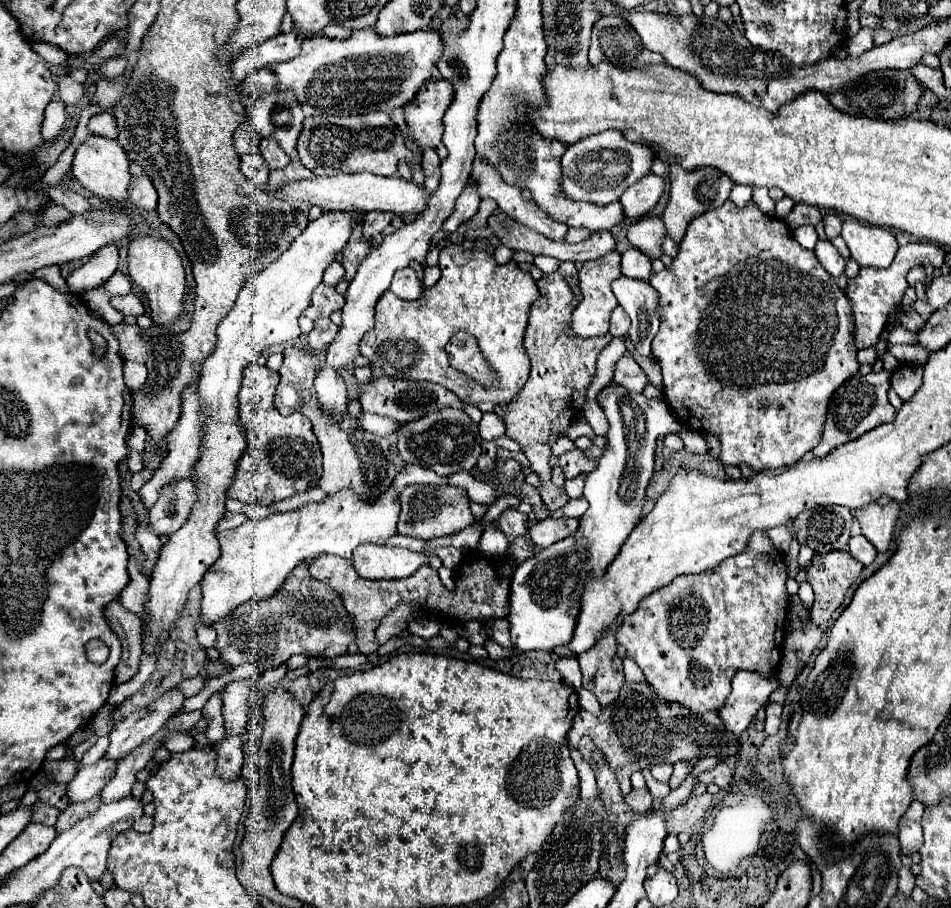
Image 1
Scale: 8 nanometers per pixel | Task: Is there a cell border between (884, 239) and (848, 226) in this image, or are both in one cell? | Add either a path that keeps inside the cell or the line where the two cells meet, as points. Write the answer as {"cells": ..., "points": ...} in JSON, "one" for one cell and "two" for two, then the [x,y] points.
{"cells":"one","points":[[879,247]]}

